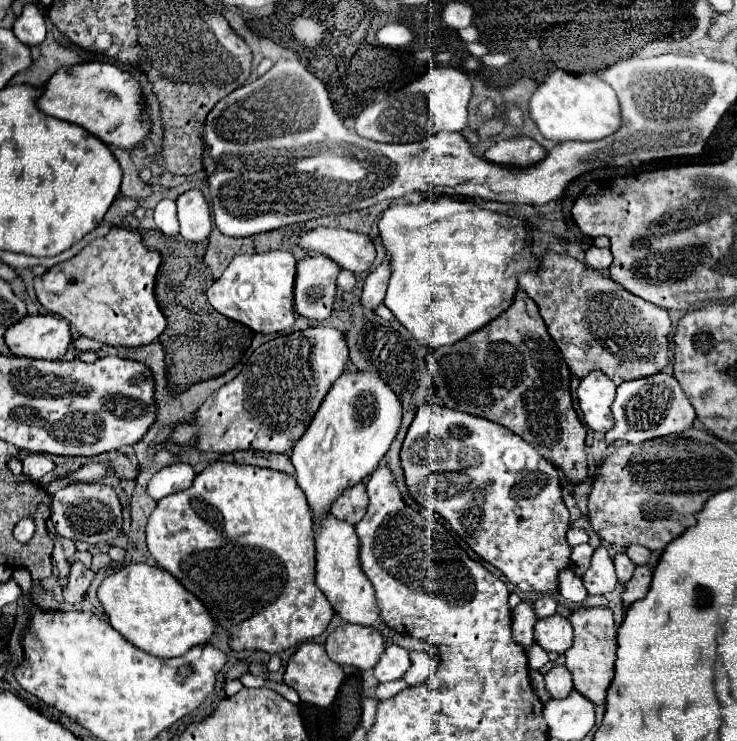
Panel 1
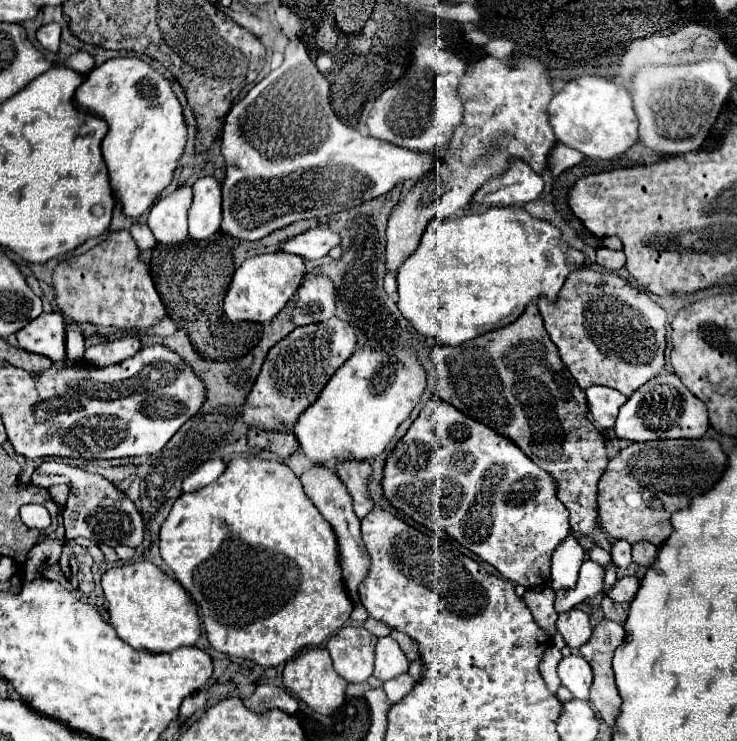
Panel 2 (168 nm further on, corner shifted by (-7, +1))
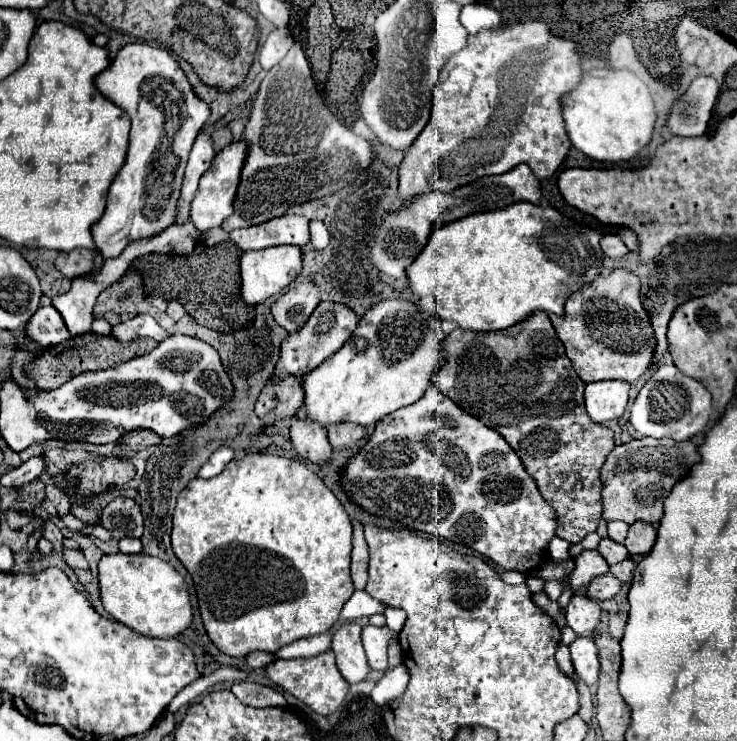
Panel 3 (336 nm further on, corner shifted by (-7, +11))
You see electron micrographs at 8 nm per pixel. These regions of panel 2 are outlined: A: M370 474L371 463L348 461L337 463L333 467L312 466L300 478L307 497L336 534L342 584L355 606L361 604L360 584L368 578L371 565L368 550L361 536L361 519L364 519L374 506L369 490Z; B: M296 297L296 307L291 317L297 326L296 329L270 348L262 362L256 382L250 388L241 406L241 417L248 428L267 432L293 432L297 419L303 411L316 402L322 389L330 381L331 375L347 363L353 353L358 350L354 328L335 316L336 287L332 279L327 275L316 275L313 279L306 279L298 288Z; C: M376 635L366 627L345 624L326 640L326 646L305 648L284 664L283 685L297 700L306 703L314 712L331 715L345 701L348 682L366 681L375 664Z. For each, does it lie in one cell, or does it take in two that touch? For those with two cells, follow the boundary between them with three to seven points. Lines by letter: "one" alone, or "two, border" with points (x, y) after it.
A: two, border (333, 466), (337, 477), (351, 498), (352, 510), (360, 520)
B: two, border (334, 316), (319, 322), (297, 326)
C: two, border (325, 647), (329, 653), (333, 668), (348, 681)

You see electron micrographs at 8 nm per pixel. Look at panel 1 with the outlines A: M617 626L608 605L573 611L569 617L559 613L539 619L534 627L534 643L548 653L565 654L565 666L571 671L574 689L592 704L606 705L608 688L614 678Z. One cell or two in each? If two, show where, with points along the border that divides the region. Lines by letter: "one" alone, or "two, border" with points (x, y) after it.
A: two, border (569, 617), (568, 620), (572, 626), (573, 638), (571, 645), (564, 653)

